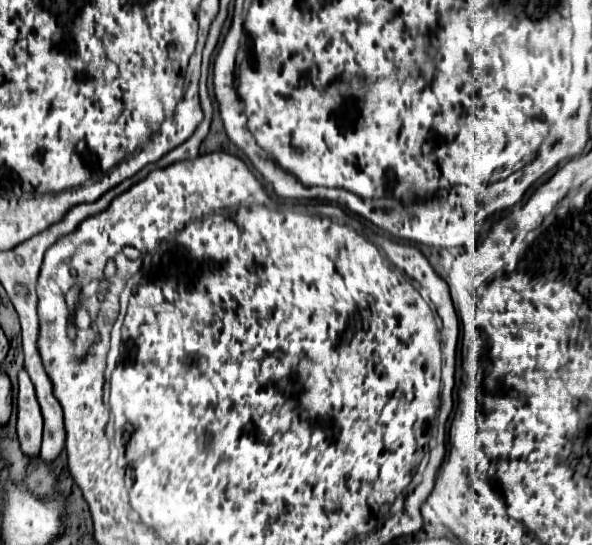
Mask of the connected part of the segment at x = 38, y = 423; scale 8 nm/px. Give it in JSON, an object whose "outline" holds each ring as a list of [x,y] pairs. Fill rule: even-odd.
{"outline":[[[22,369],[18,375],[18,441],[20,449],[24,449],[24,455],[32,459],[32,455],[40,453],[42,443],[42,413],[40,405],[36,401],[34,385],[28,377],[28,373]]]}

